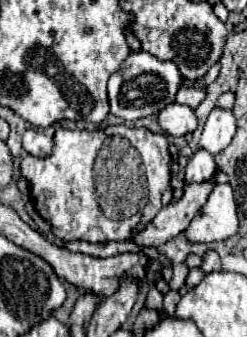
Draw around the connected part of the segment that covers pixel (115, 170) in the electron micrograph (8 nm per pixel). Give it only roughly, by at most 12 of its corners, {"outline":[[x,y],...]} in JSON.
{"outline":[[60,128],[24,154],[66,242],[128,240],[170,188],[166,136]]}

